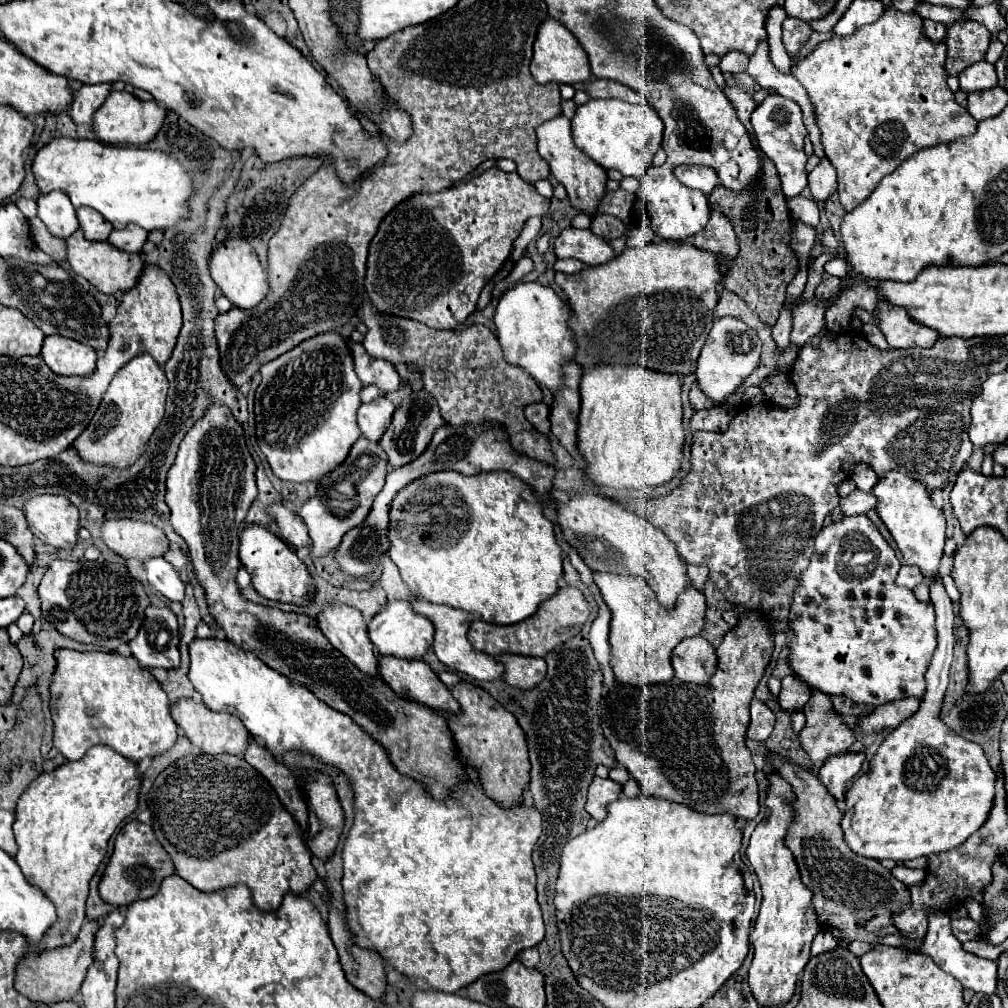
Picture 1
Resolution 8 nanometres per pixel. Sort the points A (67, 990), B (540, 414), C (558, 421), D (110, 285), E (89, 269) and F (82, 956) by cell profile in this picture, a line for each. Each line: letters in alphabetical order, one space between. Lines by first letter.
A F
B
C
D E

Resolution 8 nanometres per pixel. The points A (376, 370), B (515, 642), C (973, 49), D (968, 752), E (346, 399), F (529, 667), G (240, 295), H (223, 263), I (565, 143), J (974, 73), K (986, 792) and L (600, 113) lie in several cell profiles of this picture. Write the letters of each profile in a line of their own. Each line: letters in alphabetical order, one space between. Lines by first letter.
A
B
C
D K
E
F
G H
I
J
L

